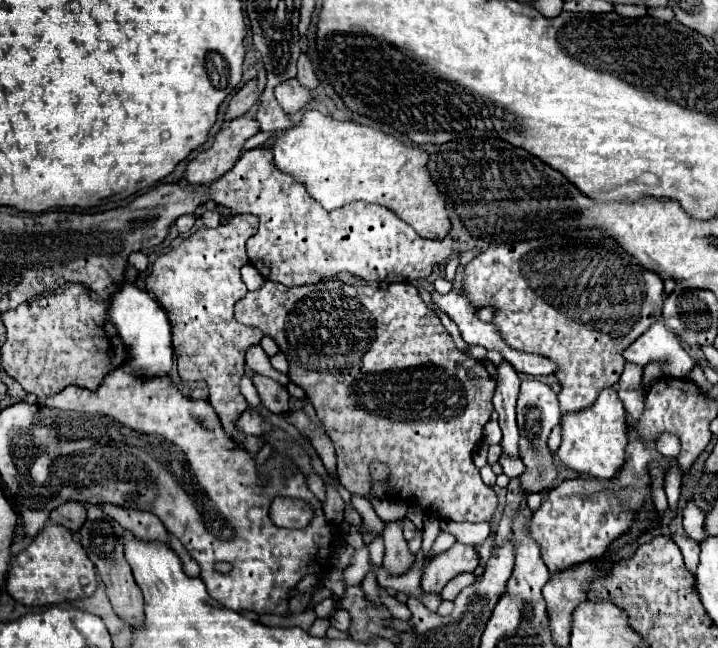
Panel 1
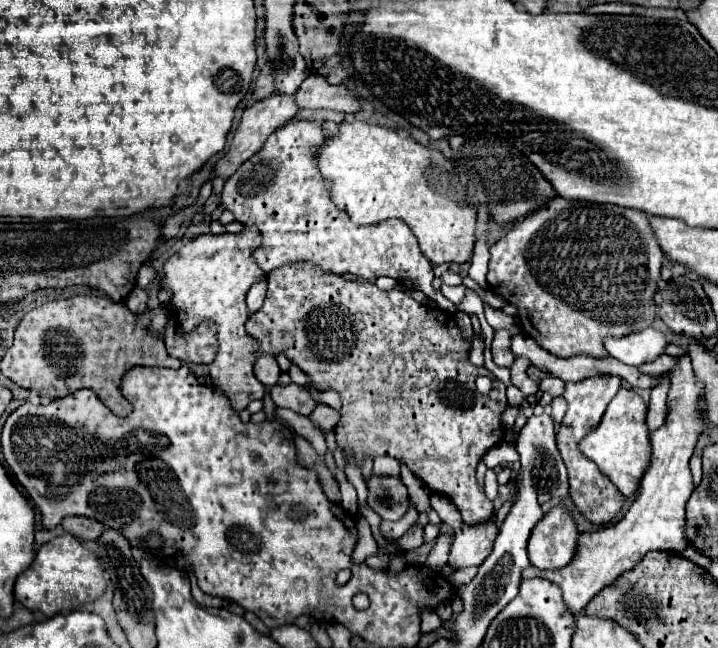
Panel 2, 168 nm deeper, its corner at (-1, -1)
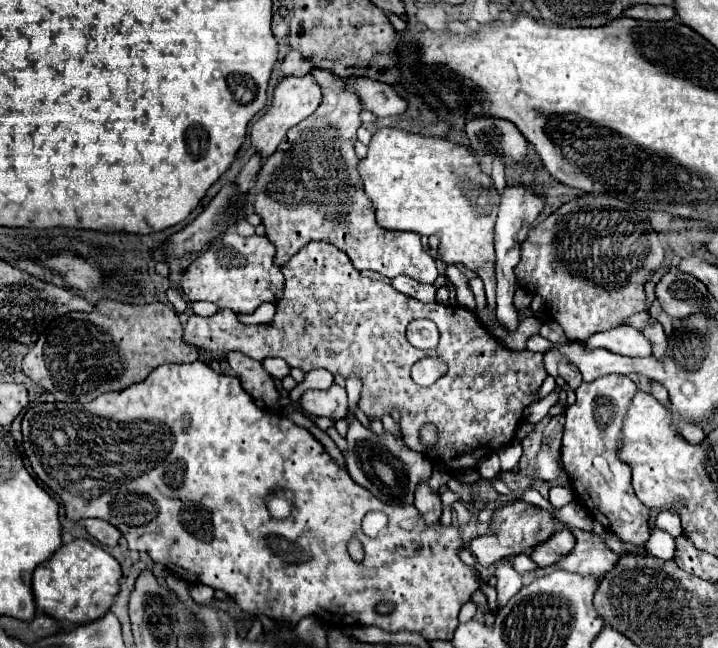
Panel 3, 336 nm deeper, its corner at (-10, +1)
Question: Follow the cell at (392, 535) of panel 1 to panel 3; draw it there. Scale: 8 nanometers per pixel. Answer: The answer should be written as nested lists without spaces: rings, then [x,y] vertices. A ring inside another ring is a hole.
[[[428,481],[420,483],[420,487],[416,487],[416,501],[414,501],[416,509],[420,511],[420,515],[424,517],[424,521],[430,525],[434,521],[440,519],[442,515],[442,501],[438,491],[432,491],[428,487]]]

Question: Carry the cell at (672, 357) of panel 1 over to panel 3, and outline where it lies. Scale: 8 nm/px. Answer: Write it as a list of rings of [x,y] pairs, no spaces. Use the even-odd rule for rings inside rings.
[[[614,327],[608,331],[600,331],[592,337],[588,337],[584,343],[586,349],[608,349],[612,353],[618,355],[626,355],[626,357],[648,357],[652,355],[652,345],[650,341],[634,327]]]

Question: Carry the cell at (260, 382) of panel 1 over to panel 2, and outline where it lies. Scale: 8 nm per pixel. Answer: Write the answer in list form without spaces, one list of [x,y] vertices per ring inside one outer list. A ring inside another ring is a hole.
[[[291,383],[291,385],[273,385],[269,389],[269,397],[273,399],[273,403],[277,407],[285,407],[285,409],[293,409],[299,415],[309,415],[315,407],[315,401],[311,399],[309,391]]]

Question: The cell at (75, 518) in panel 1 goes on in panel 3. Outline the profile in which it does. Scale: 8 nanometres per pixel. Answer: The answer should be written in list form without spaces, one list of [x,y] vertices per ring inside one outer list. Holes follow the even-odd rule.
[[[86,519],[84,527],[94,539],[98,539],[102,545],[108,545],[108,547],[116,547],[122,537],[122,533],[114,525],[102,519]]]

